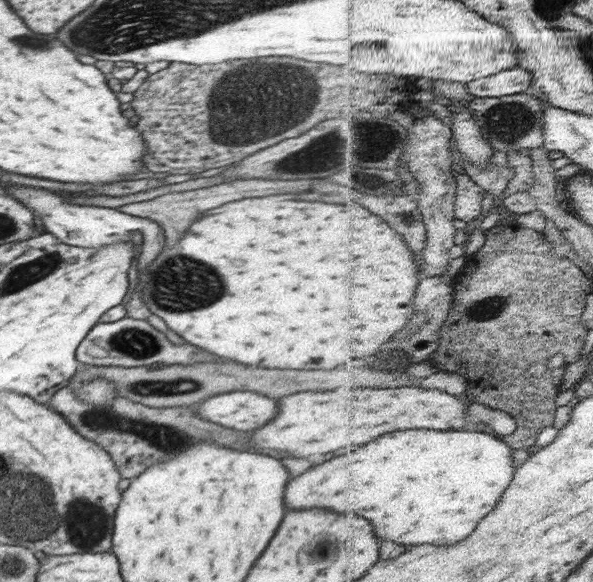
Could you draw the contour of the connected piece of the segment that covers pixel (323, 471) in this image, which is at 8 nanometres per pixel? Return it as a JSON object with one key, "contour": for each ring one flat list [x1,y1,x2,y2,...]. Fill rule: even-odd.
{"contour":[[480,429,393,432,367,444,357,454,341,454,291,478,285,488,285,506,289,510,327,508,335,512,357,512,375,524,381,538,399,544,457,544,467,540,479,528,481,520,499,506,518,473,513,458,515,450,497,438,497,434]]}

